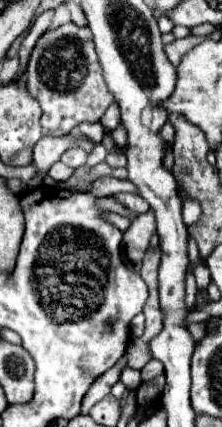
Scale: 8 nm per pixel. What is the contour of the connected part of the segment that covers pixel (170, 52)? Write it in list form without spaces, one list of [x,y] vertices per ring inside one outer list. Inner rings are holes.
[[[184,37],[184,39],[174,39],[172,43],[168,43],[168,45],[164,45],[164,51],[166,51],[166,57],[170,59],[170,63],[174,65],[174,67],[178,67],[178,63],[182,61],[182,57],[192,49],[192,47],[196,47],[198,43],[202,43],[204,41],[204,37]]]

